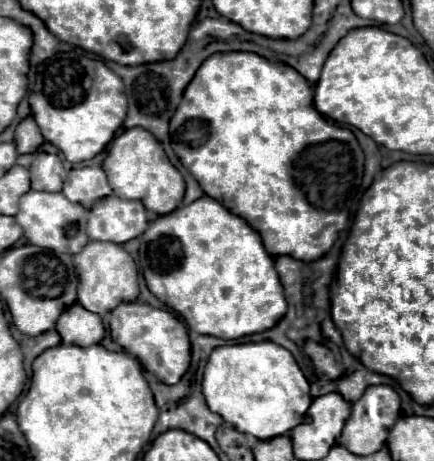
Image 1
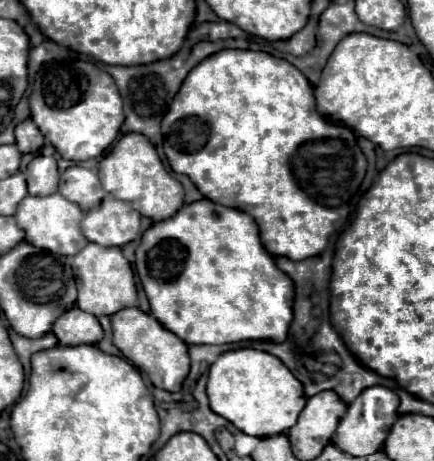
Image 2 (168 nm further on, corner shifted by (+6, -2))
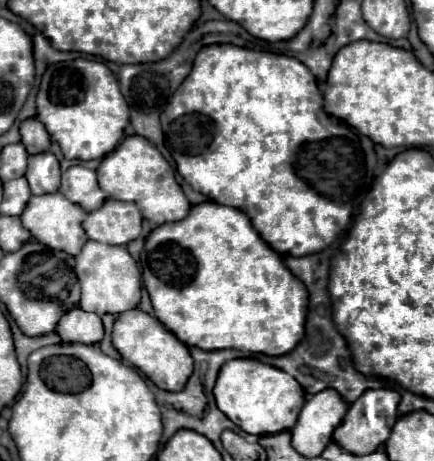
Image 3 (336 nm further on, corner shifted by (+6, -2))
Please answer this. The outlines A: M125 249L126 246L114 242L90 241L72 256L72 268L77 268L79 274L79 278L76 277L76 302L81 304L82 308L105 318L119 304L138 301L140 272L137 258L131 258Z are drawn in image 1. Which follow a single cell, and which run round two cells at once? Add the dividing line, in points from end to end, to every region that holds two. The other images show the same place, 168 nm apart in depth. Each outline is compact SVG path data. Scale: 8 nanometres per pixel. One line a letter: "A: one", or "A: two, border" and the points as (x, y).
A: one

